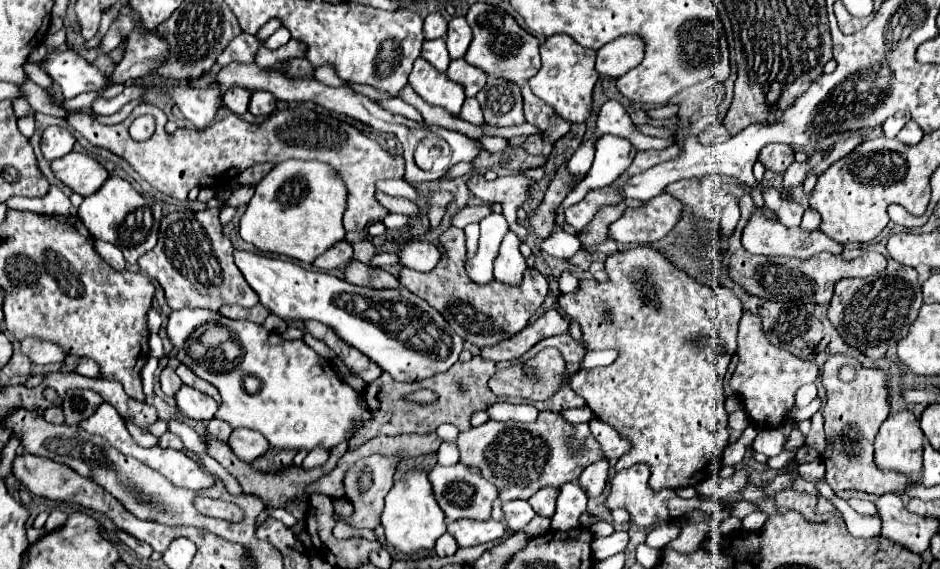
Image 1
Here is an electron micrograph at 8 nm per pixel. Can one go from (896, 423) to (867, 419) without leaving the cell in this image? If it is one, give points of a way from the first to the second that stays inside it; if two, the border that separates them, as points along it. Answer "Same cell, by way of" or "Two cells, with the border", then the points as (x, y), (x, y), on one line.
Two cells, with the border (890, 414), (885, 422), (881, 424), (874, 439), (874, 463), (881, 472), (898, 472), (905, 476), (912, 475), (915, 477)

